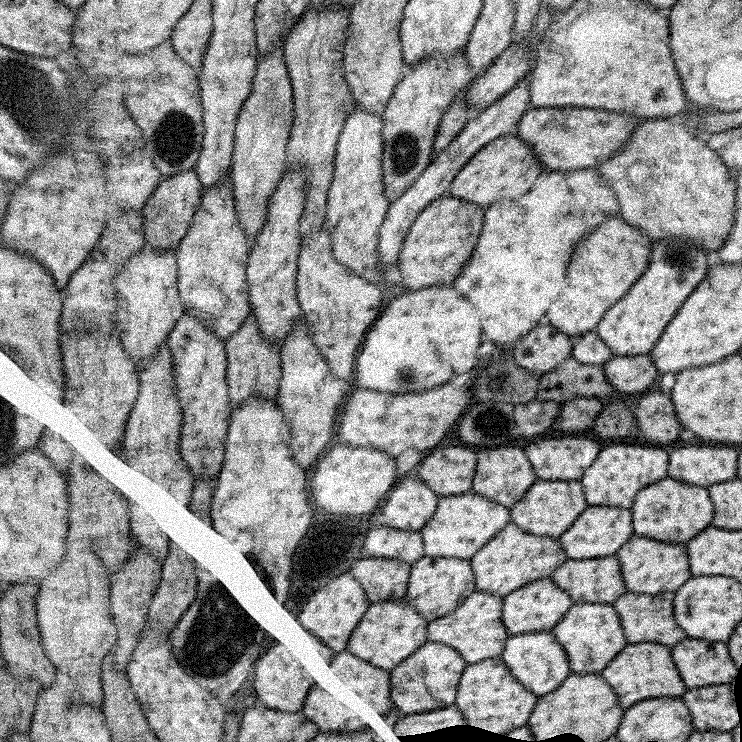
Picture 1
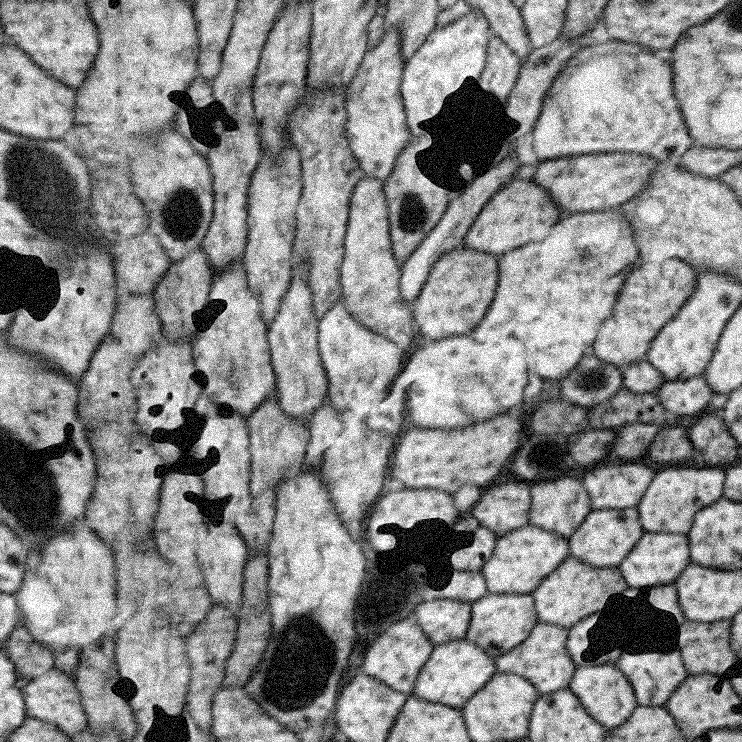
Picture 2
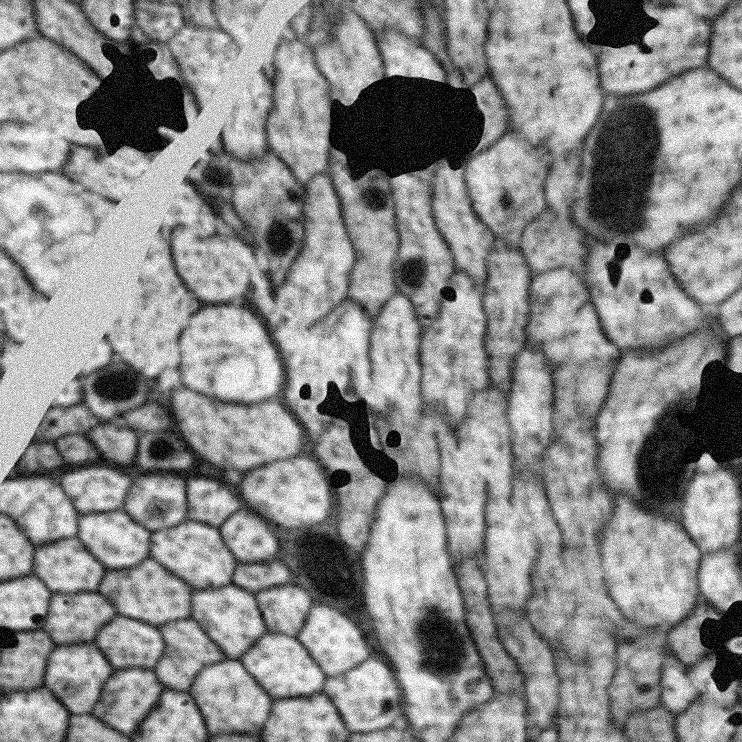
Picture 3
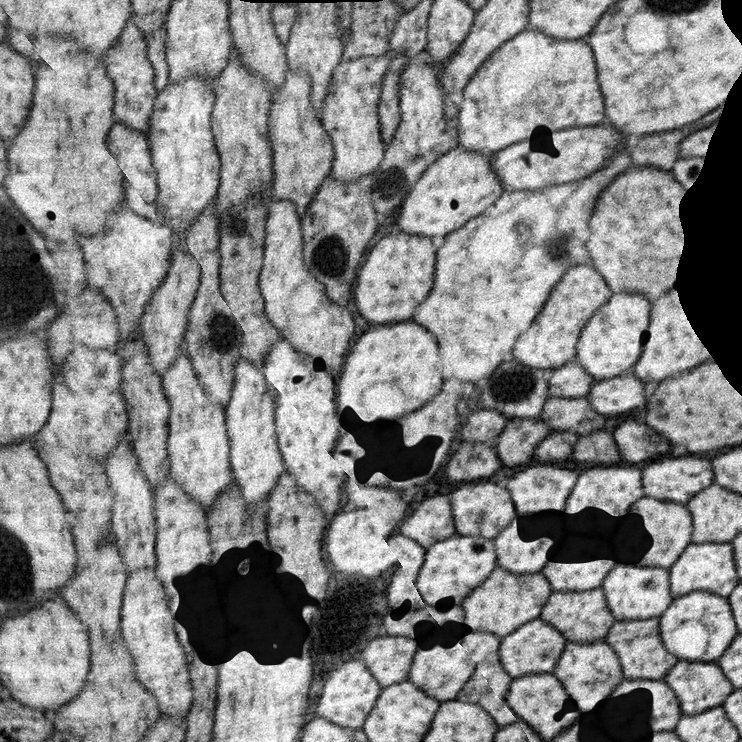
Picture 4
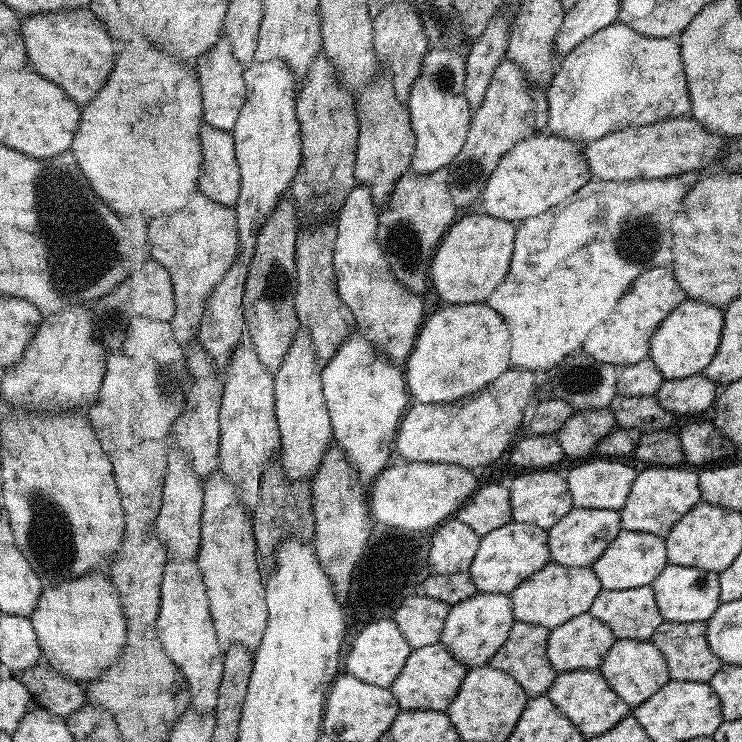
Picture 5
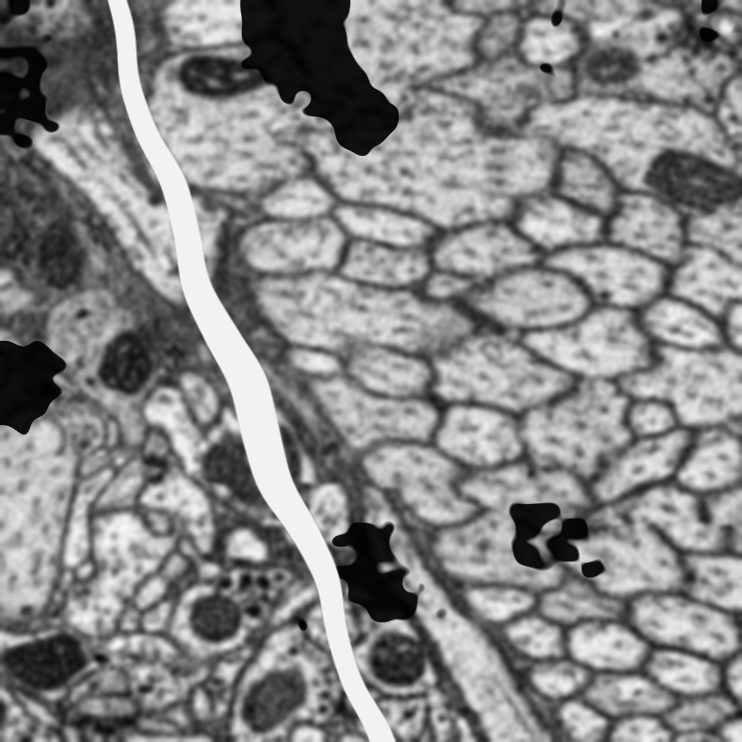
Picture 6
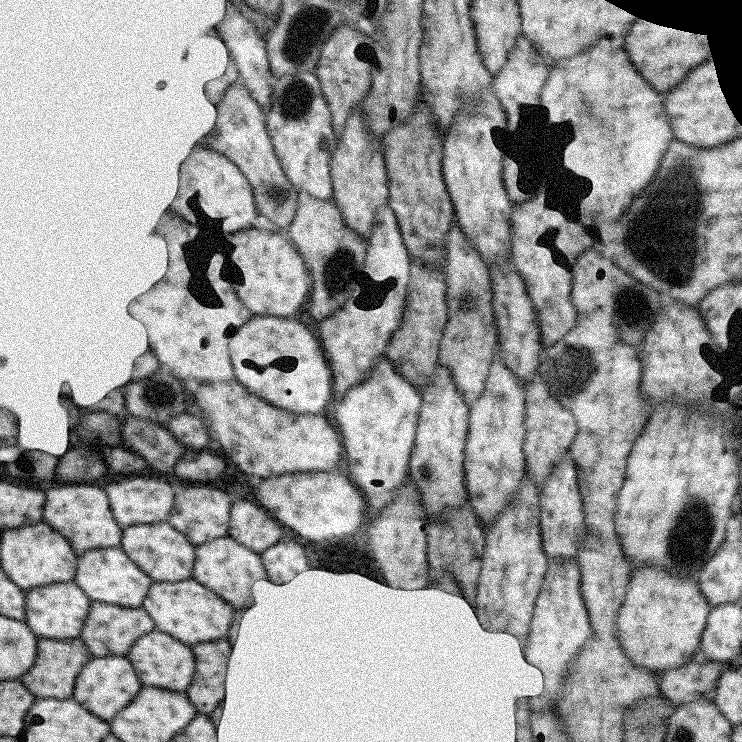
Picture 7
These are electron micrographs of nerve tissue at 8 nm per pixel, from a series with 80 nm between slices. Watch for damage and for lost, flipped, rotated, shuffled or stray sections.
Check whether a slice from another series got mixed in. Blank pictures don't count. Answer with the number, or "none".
6

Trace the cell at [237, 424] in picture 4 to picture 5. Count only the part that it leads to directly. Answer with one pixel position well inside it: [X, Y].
[304, 418]

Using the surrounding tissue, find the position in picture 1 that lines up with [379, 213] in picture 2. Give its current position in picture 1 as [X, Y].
[366, 156]

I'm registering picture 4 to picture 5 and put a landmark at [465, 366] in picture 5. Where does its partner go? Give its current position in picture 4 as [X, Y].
[397, 382]

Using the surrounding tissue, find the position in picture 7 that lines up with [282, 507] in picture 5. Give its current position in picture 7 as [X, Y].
[458, 521]

